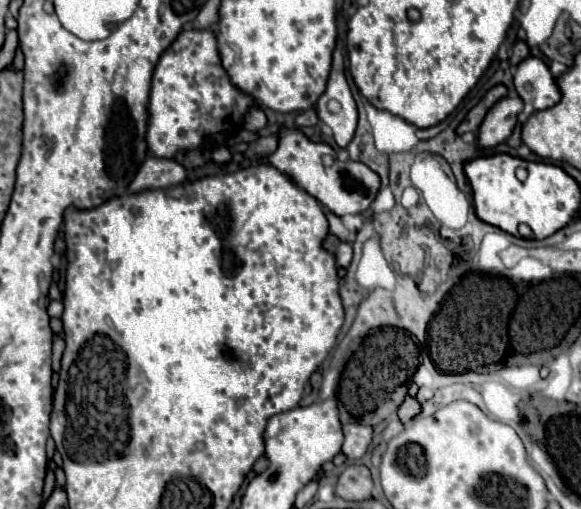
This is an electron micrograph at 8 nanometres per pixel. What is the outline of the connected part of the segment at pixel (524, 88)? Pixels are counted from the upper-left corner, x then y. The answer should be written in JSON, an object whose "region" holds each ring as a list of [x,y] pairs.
{"region":[[[525,58],[515,72],[515,88],[535,110],[547,110],[561,100],[561,90],[549,66],[539,58]]]}

